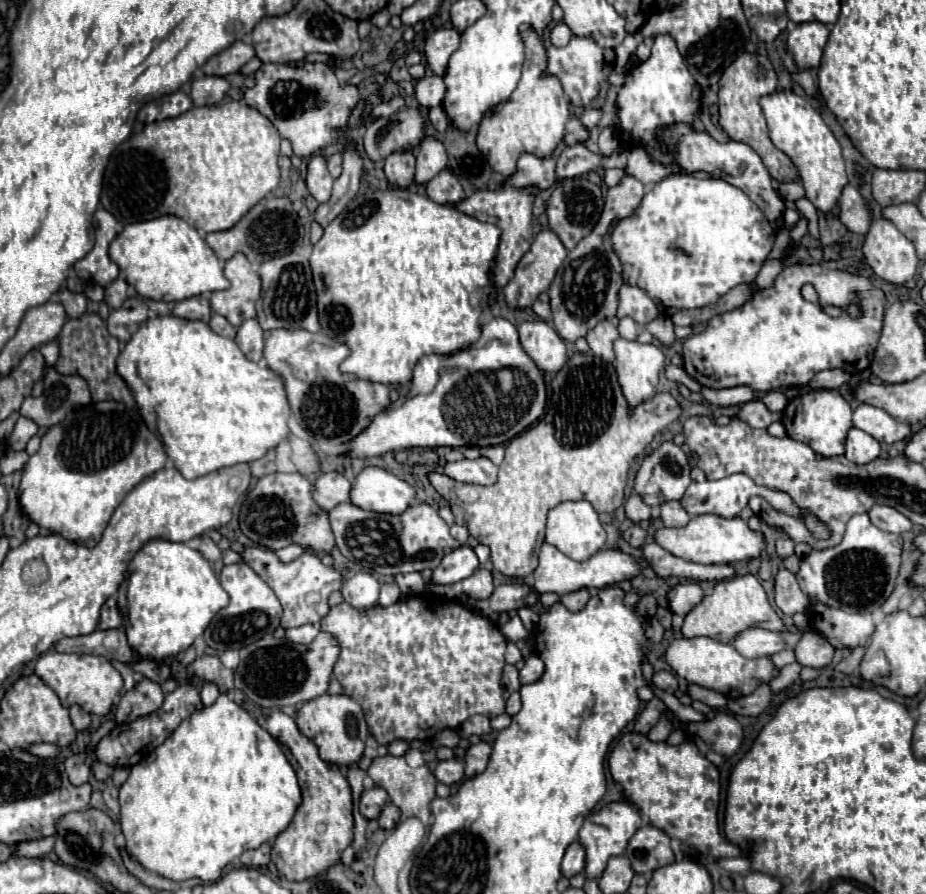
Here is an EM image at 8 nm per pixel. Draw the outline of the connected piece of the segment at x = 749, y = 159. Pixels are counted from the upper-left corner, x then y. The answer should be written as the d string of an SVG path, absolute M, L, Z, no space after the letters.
M676 125L672 129L668 129L662 139L668 143L668 147L676 147L676 153L678 155L678 163L688 171L688 173L694 173L694 171L704 171L704 173L710 173L718 179L724 179L726 183L732 183L734 187L742 189L766 215L766 219L770 223L776 223L784 211L786 211L786 205L782 201L782 197L778 195L778 191L772 187L772 177L768 173L768 169L764 167L760 155L748 147L746 143L736 143L736 141L728 141L726 145L720 145L716 139L712 139L710 135L706 133L698 133L690 127L684 127L684 125Z

